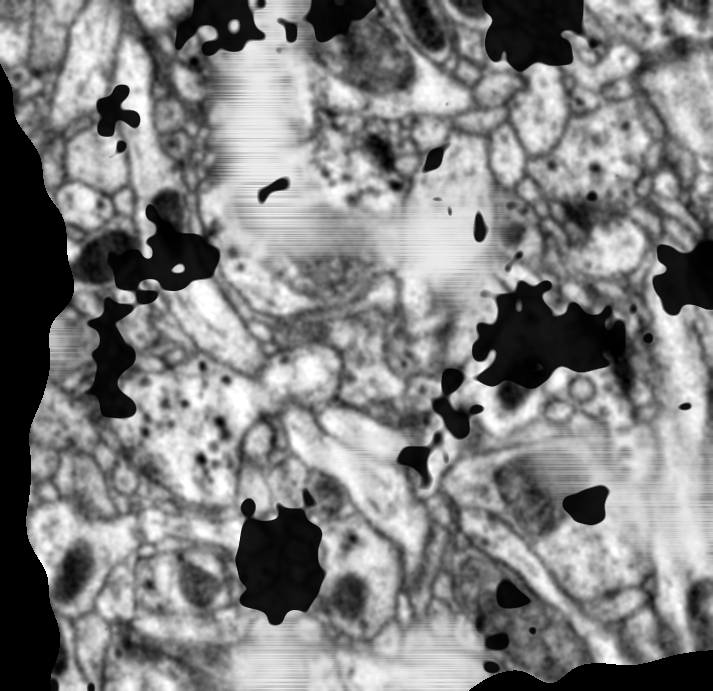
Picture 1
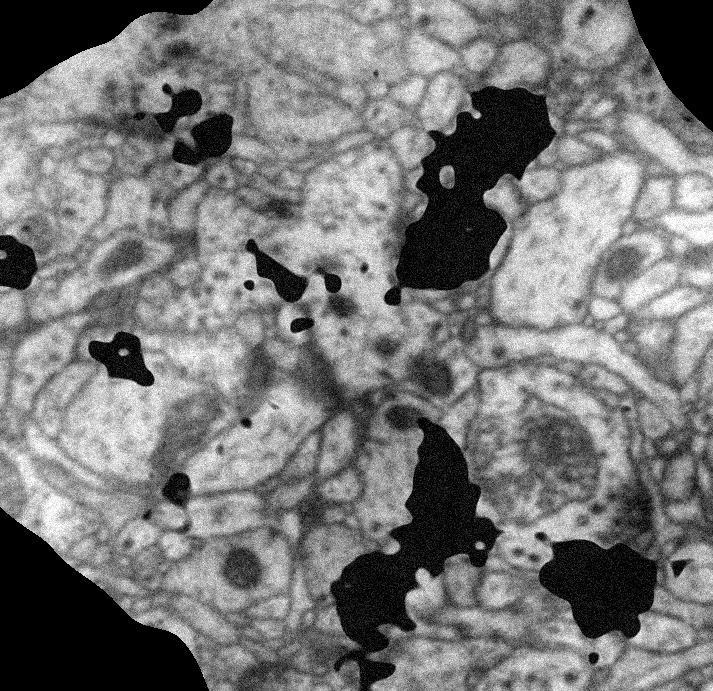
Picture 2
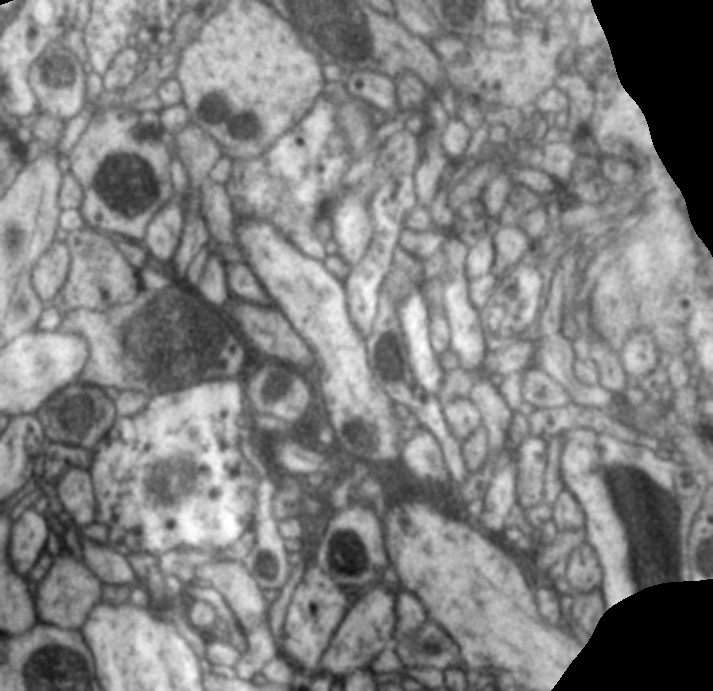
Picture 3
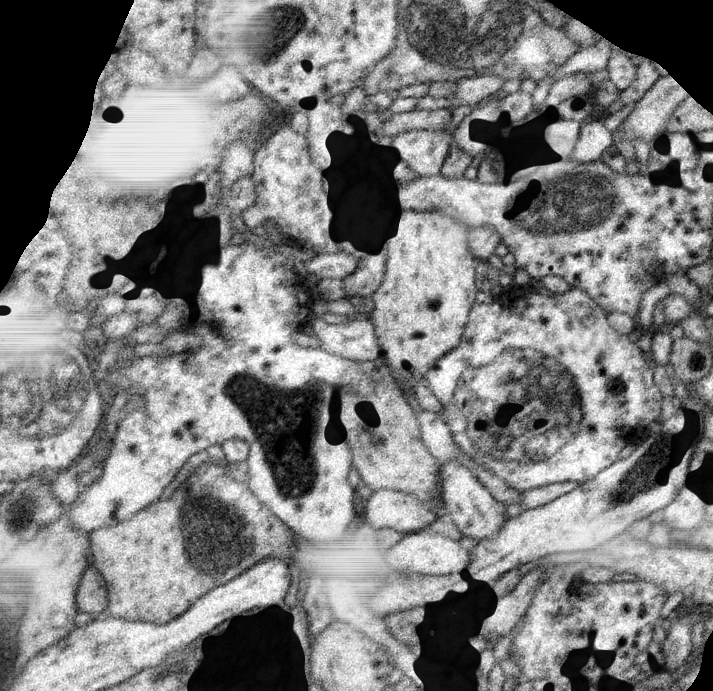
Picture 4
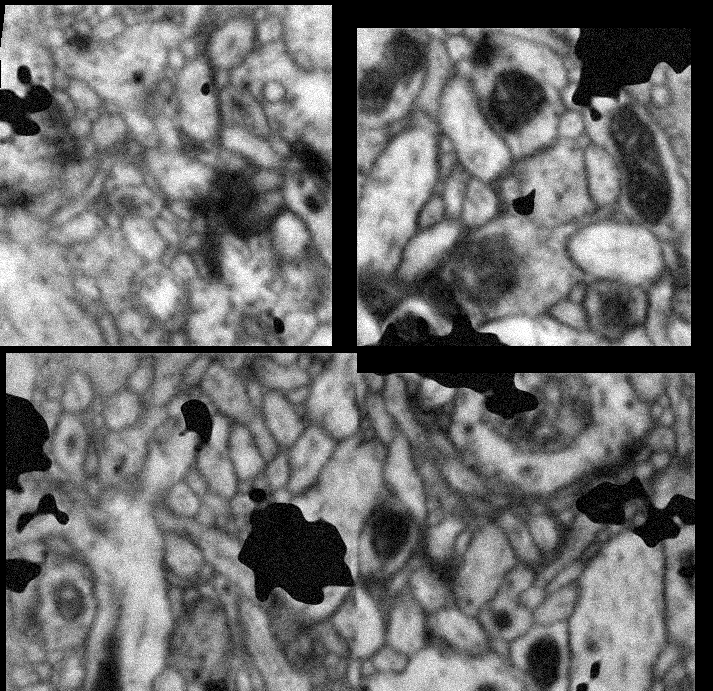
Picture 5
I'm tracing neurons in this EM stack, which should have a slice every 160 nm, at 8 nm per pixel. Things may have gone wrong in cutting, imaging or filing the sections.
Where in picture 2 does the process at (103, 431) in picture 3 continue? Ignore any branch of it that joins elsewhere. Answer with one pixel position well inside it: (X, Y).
(460, 578)

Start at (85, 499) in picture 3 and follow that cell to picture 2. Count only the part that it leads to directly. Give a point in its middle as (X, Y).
(497, 591)

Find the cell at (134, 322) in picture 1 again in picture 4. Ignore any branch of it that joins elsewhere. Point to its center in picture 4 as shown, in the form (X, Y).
(686, 510)

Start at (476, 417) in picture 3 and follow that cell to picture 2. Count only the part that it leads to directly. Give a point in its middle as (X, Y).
(501, 192)

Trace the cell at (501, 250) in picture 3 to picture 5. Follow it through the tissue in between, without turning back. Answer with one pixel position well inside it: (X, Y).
(138, 233)

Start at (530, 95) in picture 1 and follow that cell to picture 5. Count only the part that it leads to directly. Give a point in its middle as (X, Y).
(354, 383)

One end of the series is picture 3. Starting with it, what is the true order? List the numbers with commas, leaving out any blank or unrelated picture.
3, 5, 2, 4, 1

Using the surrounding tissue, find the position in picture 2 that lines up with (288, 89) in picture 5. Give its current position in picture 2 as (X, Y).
(176, 353)

